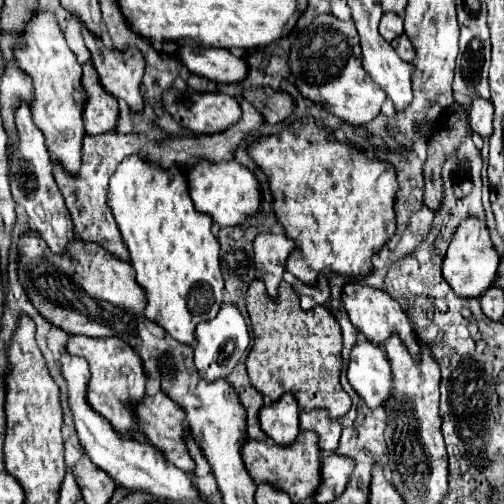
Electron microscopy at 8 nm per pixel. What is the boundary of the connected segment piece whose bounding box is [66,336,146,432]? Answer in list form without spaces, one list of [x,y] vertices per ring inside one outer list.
[[[70,336],[66,342],[70,356],[82,356],[90,366],[90,382],[86,390],[86,400],[100,416],[104,416],[114,430],[130,432],[136,426],[134,414],[126,408],[126,400],[140,400],[144,396],[146,374],[142,370],[140,356],[120,338],[88,338],[88,336]]]

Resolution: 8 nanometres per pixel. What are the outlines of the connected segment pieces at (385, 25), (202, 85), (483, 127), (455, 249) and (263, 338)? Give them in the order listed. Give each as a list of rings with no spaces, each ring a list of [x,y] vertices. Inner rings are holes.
[[[386,12],[382,16],[382,22],[380,22],[380,34],[384,36],[386,42],[392,42],[396,36],[400,36],[404,30],[402,30],[402,16],[398,14],[392,14],[392,12]]]
[[[192,74],[190,80],[188,80],[188,86],[196,92],[214,92],[216,90],[216,82],[208,80],[208,78],[202,78],[202,76],[196,76]]]
[[[474,100],[472,102],[470,126],[482,138],[488,138],[492,134],[492,114],[494,114],[494,106],[490,100]]]
[[[466,218],[456,226],[456,232],[450,240],[448,252],[444,256],[444,264],[442,264],[442,274],[446,278],[446,282],[452,286],[452,290],[458,296],[464,298],[472,298],[472,296],[480,296],[484,290],[488,290],[494,282],[496,276],[496,268],[498,268],[500,256],[490,240],[490,232],[488,232],[488,224],[486,220],[480,218]]]
[[[252,280],[246,292],[246,310],[254,334],[254,342],[246,358],[246,370],[252,386],[270,400],[278,400],[284,392],[292,392],[302,410],[326,408],[330,418],[342,418],[352,406],[352,400],[340,386],[342,336],[340,326],[328,308],[314,306],[304,312],[288,282],[280,284],[278,298],[270,298],[264,282]]]

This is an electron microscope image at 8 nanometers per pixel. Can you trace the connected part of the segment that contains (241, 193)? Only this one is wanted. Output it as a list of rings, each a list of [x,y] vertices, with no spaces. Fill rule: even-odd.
[[[200,160],[200,164],[192,164],[186,170],[188,178],[188,192],[198,212],[208,214],[220,226],[238,226],[244,224],[248,216],[258,212],[260,208],[260,186],[256,176],[240,166],[236,160],[222,160],[222,162],[208,162]]]

